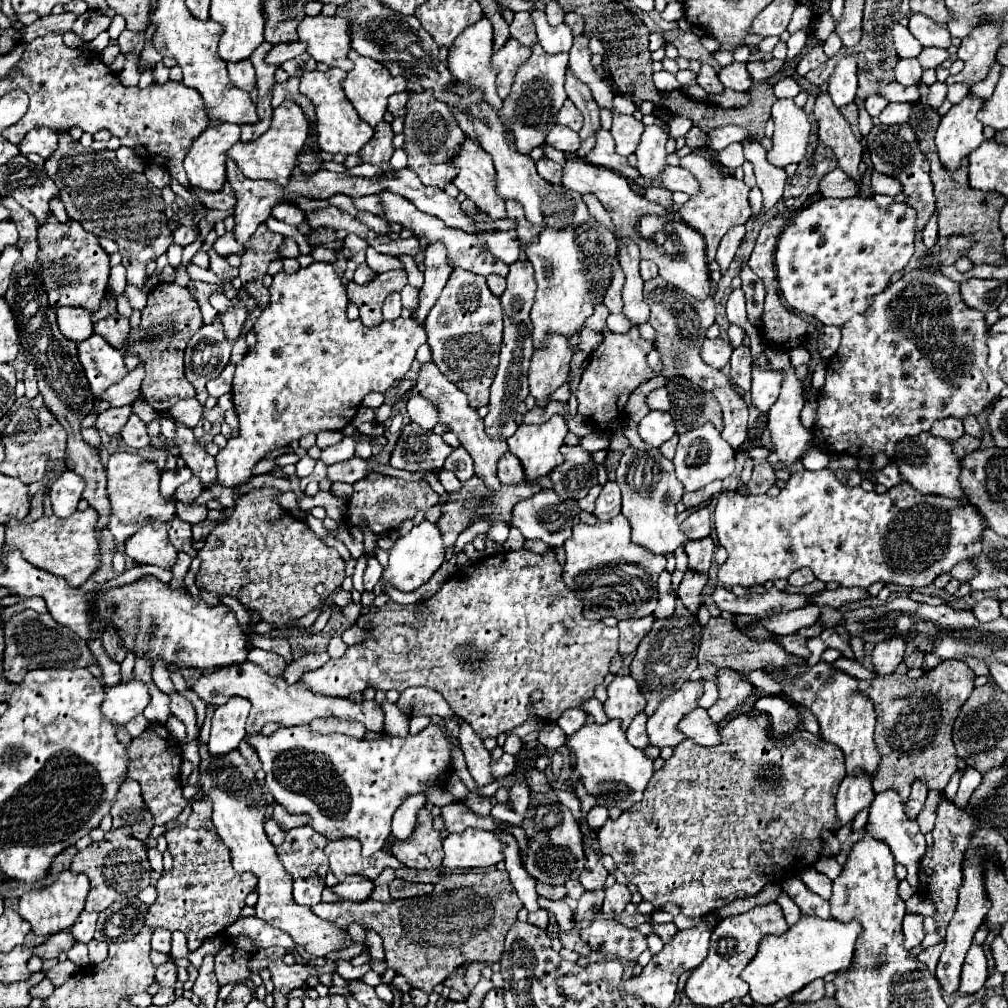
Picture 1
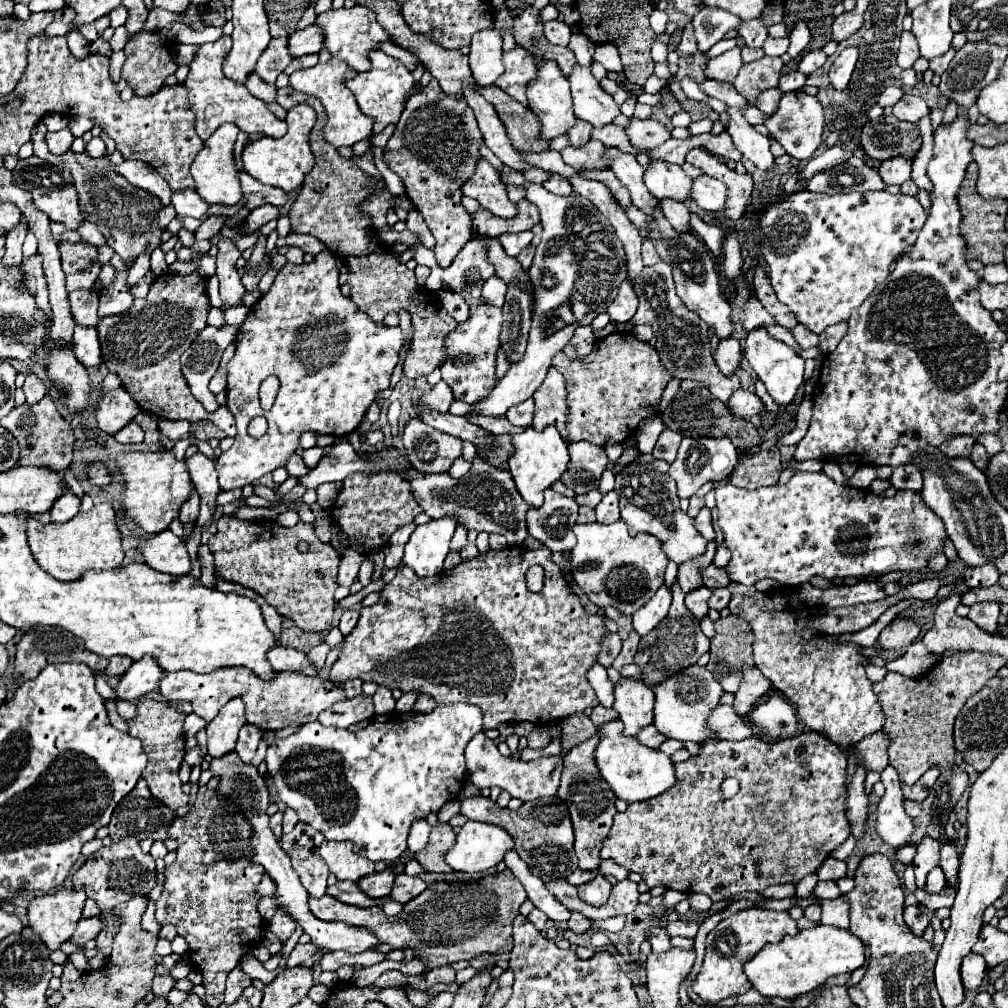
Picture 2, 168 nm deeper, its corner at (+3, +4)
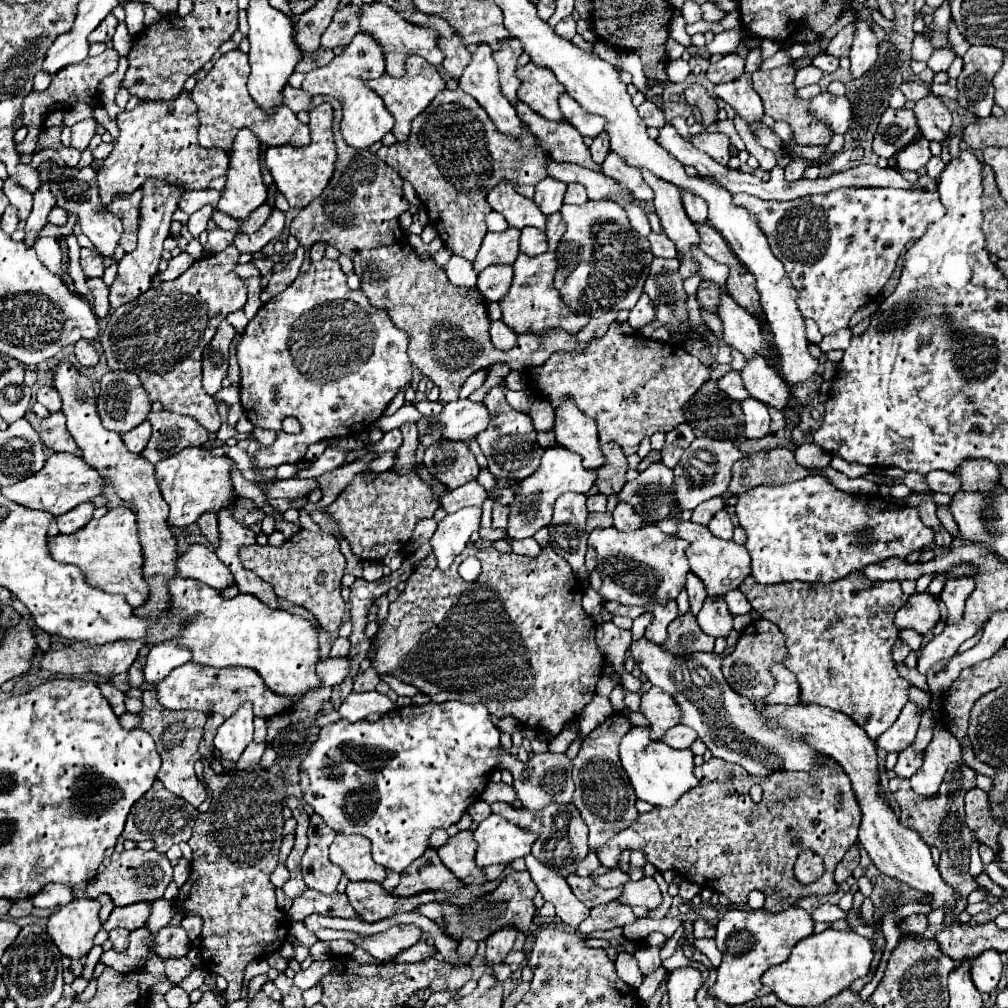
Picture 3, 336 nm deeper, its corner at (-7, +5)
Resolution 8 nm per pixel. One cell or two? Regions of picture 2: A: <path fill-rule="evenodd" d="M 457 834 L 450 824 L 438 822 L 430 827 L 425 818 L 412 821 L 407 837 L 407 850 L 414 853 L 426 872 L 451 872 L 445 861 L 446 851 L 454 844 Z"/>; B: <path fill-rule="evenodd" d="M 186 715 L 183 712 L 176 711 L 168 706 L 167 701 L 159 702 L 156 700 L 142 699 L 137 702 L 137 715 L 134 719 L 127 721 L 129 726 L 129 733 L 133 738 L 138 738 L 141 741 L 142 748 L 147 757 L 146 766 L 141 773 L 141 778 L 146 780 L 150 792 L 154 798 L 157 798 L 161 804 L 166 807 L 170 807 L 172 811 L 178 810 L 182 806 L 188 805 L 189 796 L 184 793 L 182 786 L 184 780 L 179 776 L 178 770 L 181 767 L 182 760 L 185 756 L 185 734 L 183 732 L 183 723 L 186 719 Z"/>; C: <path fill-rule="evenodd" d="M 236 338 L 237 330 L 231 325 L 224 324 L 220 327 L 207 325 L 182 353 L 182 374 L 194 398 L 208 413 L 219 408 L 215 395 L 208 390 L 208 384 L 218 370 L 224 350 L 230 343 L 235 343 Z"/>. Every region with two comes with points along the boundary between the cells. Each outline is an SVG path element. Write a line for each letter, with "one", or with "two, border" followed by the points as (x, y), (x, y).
A: two, border (431, 827), (428, 841), (423, 848), (414, 853)
B: one
C: one

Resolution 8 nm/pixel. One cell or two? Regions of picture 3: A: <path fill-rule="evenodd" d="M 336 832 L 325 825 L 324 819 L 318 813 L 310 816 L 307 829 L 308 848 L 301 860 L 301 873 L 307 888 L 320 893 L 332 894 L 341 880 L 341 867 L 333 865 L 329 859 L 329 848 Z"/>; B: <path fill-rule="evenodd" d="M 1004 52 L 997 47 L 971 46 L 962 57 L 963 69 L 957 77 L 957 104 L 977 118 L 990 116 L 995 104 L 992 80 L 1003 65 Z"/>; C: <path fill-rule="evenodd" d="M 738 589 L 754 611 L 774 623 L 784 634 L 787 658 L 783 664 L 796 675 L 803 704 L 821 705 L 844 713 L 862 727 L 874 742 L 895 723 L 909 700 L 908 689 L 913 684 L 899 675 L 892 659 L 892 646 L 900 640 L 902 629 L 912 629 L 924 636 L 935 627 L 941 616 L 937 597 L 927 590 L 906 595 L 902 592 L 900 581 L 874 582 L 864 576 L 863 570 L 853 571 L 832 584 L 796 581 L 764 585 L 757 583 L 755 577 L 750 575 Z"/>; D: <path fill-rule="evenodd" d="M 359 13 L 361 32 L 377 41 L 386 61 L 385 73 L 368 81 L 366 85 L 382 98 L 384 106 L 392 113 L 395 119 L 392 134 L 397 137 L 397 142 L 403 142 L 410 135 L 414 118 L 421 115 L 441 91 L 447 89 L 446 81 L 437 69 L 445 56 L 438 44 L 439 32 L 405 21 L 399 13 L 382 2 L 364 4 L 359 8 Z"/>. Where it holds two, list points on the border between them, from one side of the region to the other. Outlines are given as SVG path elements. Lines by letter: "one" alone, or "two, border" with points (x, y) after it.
A: one
B: one
C: two, border (909, 596), (894, 615), (894, 623), (900, 630)
D: two, border (436, 66), (412, 54), (404, 62), (401, 76), (385, 73)

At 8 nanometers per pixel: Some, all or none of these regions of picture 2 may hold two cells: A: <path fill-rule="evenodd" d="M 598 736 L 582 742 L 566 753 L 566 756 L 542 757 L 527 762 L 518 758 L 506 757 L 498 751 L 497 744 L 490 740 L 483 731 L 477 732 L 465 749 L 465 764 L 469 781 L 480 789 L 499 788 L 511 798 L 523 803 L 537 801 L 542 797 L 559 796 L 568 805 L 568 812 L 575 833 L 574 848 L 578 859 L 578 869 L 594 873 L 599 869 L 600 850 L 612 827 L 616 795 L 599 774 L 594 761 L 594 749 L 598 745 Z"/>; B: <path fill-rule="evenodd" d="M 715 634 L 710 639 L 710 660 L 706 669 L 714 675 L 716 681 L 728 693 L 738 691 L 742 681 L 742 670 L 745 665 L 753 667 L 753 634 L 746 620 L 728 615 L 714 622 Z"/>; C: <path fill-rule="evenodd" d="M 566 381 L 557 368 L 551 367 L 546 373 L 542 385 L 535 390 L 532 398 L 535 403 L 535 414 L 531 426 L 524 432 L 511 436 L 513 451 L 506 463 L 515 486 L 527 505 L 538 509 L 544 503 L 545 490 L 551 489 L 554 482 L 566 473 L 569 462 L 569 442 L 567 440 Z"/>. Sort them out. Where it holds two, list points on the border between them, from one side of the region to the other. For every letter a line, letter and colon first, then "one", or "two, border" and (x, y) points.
A: two, border (563, 757), (560, 776), (557, 794)
B: one
C: two, border (532, 425), (538, 430), (546, 425), (553, 425), (566, 440)

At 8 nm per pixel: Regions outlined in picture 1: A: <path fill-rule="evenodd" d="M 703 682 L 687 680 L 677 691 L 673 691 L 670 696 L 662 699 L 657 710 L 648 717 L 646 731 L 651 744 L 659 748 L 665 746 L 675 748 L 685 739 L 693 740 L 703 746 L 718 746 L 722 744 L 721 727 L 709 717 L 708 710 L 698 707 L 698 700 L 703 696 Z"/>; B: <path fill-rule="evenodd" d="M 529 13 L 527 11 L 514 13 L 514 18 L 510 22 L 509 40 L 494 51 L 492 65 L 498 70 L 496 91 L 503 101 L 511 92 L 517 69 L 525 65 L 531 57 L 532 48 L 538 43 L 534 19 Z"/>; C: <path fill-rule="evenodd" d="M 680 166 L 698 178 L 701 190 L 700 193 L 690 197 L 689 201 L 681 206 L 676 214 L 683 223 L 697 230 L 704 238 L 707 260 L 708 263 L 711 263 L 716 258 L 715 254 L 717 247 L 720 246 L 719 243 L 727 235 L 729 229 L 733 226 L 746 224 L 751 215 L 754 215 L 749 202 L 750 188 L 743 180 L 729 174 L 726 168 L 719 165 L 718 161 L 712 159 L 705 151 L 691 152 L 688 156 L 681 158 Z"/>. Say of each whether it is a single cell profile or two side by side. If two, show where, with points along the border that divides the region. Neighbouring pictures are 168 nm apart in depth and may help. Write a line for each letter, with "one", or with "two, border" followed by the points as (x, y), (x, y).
A: two, border (697, 707), (679, 723), (679, 729), (686, 738)
B: two, border (509, 37), (514, 37), (521, 44), (531, 49)
C: one

